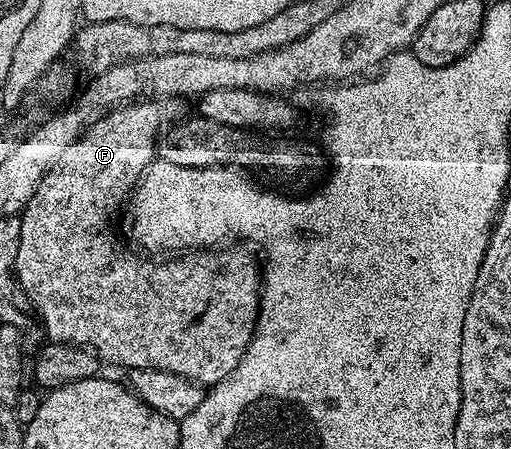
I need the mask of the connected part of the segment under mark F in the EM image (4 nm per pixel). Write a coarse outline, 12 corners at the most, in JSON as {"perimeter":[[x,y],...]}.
{"perimeter":[[159,101],[101,115],[20,220],[53,342],[204,388],[256,337],[248,254],[120,250]]}

